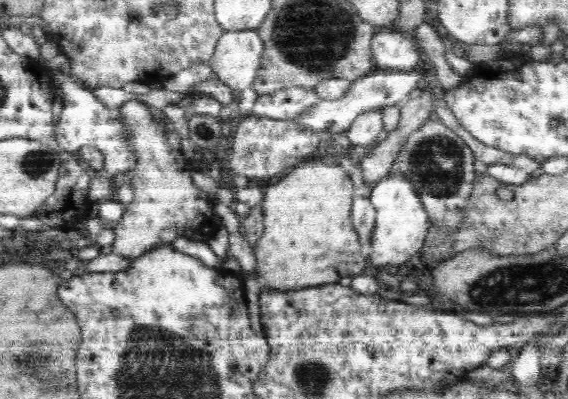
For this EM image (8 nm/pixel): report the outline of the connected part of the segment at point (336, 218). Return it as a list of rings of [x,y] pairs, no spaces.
[[[333,161],[300,163],[294,167],[292,175],[284,177],[276,185],[264,186],[264,199],[261,201],[264,229],[260,241],[253,247],[256,258],[254,275],[243,279],[243,292],[246,293],[249,320],[252,329],[261,333],[261,313],[257,301],[264,290],[292,291],[336,283],[340,277],[354,277],[363,273],[367,259],[362,256],[359,236],[352,229],[351,211],[354,185],[350,172]]]

